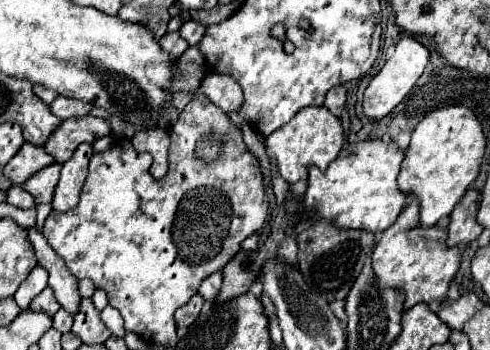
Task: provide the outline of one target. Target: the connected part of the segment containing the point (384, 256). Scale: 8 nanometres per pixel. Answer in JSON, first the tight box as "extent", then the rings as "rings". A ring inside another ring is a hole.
{"extent":[373,199,461,309],"rings":[[[411,199],[399,213],[397,221],[381,233],[381,239],[373,251],[375,285],[381,289],[401,289],[405,295],[403,309],[411,309],[417,303],[443,303],[447,299],[447,287],[459,267],[461,251],[445,245],[447,231],[439,227],[419,227],[419,203]]]}

